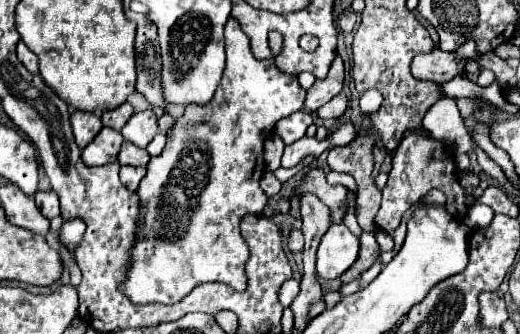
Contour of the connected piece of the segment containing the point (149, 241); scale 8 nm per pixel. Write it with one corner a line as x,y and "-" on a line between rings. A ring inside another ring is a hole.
229,18
225,26
225,50
227,50
227,66
217,86
215,98
207,102
205,106
185,108
183,116
177,118
173,128
167,130
165,150
159,156
149,160
147,176
139,184
139,190
137,190
141,198
141,216
139,216
139,228
137,228
139,236
137,236
137,244
133,246
135,250
131,250
131,268
129,268
127,282
121,286
121,290
127,294
127,298
133,304
149,304
149,302
177,304
179,298
185,298
185,294
189,294
193,288
205,282
223,282
235,288
237,292
245,292
245,286
247,286
245,262
249,260
249,248
247,248
247,242
241,240
239,222
245,214
263,212
267,204
267,196
263,194
259,186
259,178
265,172
263,142
273,132
277,120
297,110
303,110
305,90
299,88
297,76
277,70
277,66
273,66
273,62
269,60
253,58
249,50
249,38
243,34
243,30
233,18
-
191,144
207,144
205,168
199,168
197,164
181,162
181,158
187,154
187,148
-
167,186
181,186
189,198
187,224
183,228
173,228
171,236
167,236
165,214
161,210
165,204

